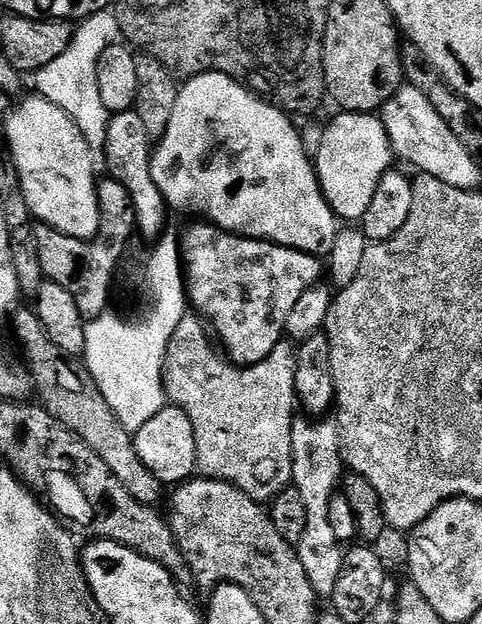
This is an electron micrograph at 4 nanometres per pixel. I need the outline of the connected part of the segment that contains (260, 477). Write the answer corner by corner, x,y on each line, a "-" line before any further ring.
184,316
182,323
178,323
178,327
174,330
174,335
170,335
170,343
166,347
166,355
164,356
164,392
167,400
171,402
175,408
186,411
186,415
194,427
196,468
199,476
212,477
215,481
230,483
234,487
238,487
246,495
253,497
255,501
261,503
271,502
272,498
281,493
283,489
289,488
289,486
292,485
292,423
298,413
296,388
294,387
295,366
296,358
294,356
294,349
293,346
288,343
276,345
274,349
270,351
270,355
266,355
266,359
262,359
257,365
234,365
218,348
217,342
214,340
209,326
205,324
199,316

